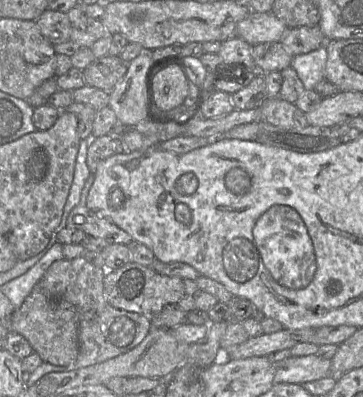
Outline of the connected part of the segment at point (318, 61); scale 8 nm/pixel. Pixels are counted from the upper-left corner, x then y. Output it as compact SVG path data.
M326 42L318 49L293 57L291 67L297 72L305 90L313 90L325 78L327 62Z

